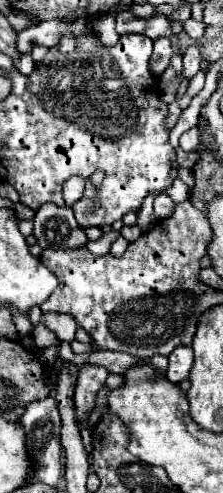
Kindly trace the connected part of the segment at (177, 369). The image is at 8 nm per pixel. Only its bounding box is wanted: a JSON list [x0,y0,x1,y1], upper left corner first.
[166,346,192,384]

